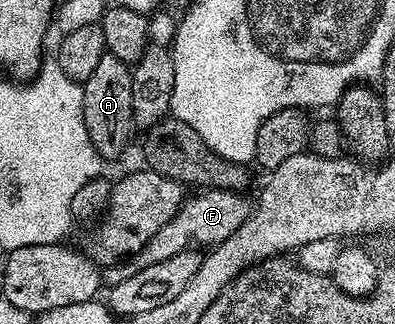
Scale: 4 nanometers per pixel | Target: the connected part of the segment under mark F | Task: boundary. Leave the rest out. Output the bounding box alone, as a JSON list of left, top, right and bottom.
[102,188,245,287]

